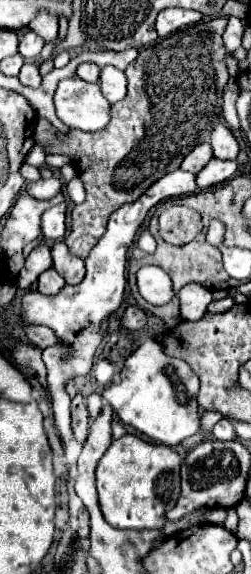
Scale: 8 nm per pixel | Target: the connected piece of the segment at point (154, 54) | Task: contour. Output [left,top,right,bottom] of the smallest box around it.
[35,17,229,255]

